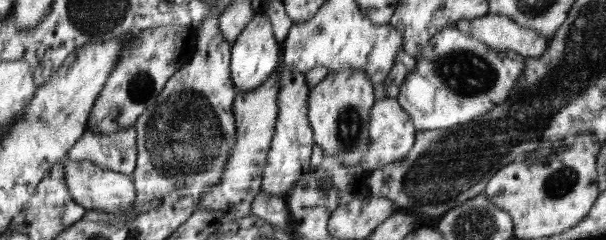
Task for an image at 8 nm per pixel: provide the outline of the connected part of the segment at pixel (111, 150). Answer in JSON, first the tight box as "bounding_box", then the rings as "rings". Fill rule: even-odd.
{"bounding_box":[67,126,138,175],"rings":[[[135,126],[109,135],[99,135],[86,128],[82,139],[70,150],[67,158],[90,161],[115,173],[132,175],[136,168],[138,135]]]}

